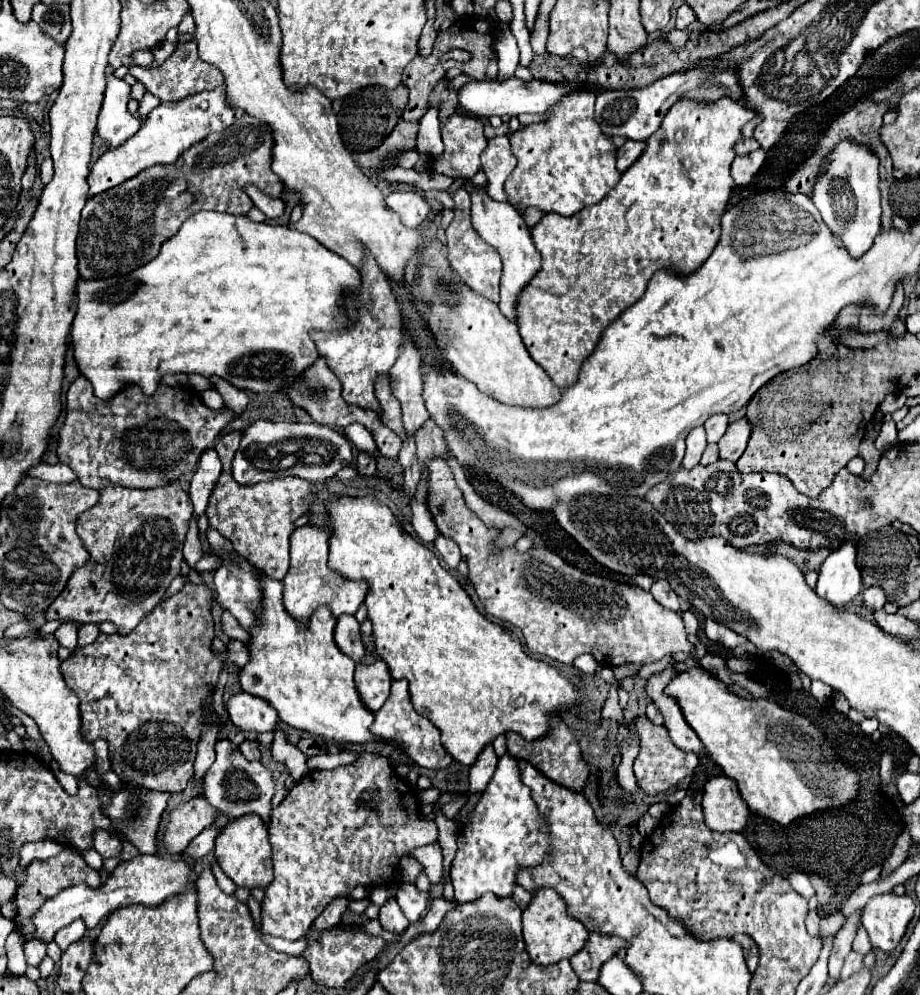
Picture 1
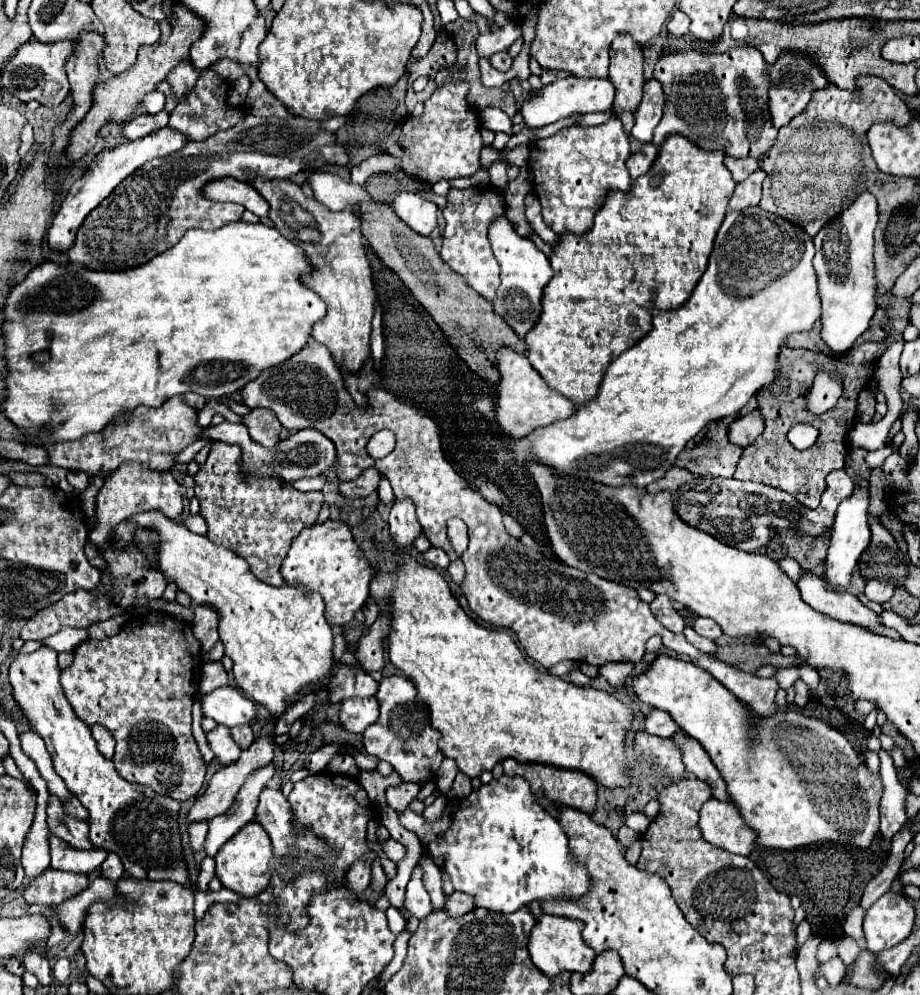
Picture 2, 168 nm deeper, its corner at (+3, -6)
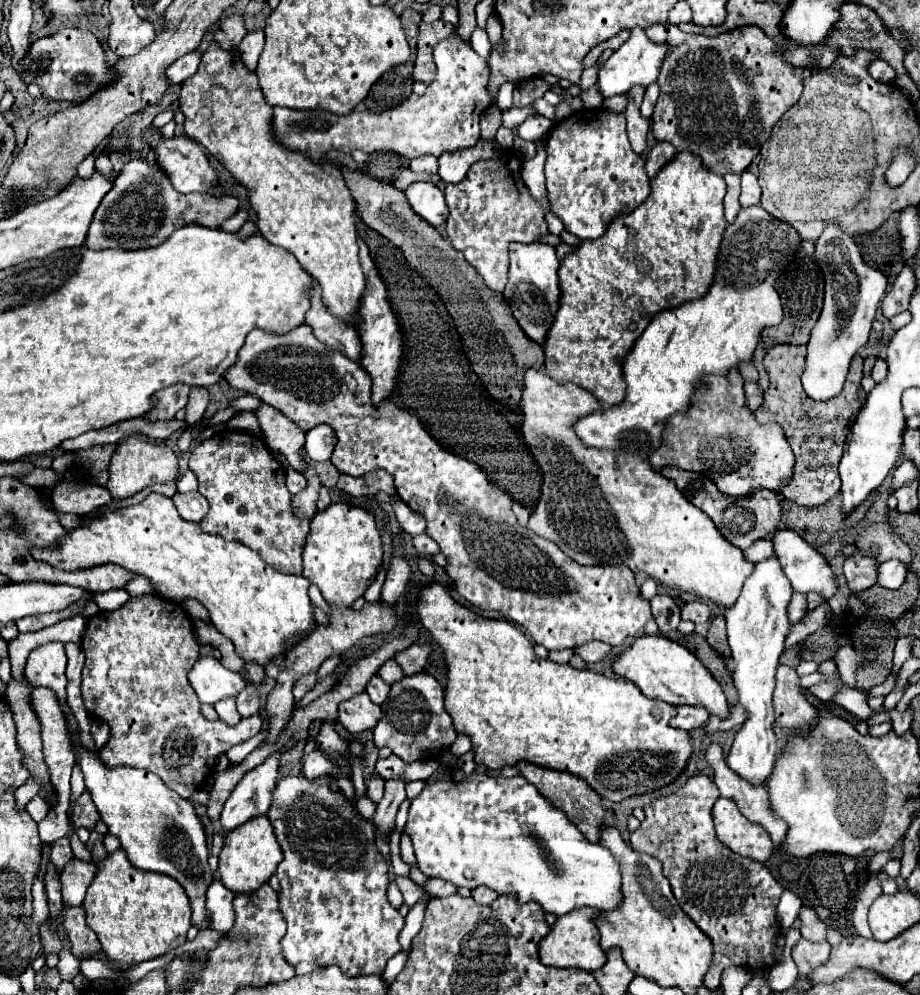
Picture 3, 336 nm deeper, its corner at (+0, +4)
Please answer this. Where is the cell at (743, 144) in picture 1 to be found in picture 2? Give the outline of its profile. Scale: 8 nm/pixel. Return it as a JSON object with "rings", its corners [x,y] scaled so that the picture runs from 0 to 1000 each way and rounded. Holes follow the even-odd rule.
{"rings":[[[789,156],[789,158],[787,158],[787,166],[789,166],[791,172],[796,174],[796,178],[798,178],[800,182],[804,182],[804,180],[811,180],[811,178],[824,168],[824,160],[820,160],[820,158],[800,160],[800,158]]]}

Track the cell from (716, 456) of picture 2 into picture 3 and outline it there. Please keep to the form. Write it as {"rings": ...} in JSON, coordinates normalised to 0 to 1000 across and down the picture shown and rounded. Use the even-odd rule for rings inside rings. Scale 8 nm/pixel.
{"rings":[[[795,371],[790,379],[768,379],[768,387],[755,395],[755,403],[747,415],[734,415],[721,431],[721,447],[708,455],[712,473],[721,469],[738,469],[773,479],[788,497],[810,499],[821,491],[836,491],[849,497],[849,487],[860,483],[864,459],[855,439],[847,427],[825,427],[810,405],[808,381],[803,371]]]}

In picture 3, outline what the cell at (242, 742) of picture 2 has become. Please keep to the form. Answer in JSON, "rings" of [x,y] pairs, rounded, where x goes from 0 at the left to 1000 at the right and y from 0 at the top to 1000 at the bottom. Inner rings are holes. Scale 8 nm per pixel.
{"rings":[[[266,688],[266,692],[260,694],[258,703],[258,715],[262,717],[262,721],[273,721],[277,717],[282,717],[284,709],[282,709],[282,698],[279,692],[275,688]]]}

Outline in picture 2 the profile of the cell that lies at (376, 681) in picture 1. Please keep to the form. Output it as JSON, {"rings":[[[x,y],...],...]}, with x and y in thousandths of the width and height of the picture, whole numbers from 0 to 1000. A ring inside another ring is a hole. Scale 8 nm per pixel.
{"rings":[[[409,698],[404,703],[374,703],[370,709],[370,729],[383,737],[393,737],[400,729],[409,727],[413,719],[413,707]]]}

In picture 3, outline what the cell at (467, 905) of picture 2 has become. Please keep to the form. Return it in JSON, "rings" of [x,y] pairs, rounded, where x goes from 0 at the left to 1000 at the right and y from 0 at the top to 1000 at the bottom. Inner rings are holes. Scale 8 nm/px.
{"rings":[[[518,891],[518,893],[514,893],[514,904],[516,904],[518,908],[534,910],[540,902],[542,902],[542,897],[538,897],[536,893],[529,893],[529,891]]]}

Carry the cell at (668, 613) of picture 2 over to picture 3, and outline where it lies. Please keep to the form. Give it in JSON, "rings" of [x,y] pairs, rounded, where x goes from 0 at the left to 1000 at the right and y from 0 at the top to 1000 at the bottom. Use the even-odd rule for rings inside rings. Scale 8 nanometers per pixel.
{"rings":[[[712,598],[708,602],[708,614],[710,620],[716,628],[716,634],[723,638],[725,634],[736,632],[740,618],[738,618],[738,608],[727,600],[727,598]]]}

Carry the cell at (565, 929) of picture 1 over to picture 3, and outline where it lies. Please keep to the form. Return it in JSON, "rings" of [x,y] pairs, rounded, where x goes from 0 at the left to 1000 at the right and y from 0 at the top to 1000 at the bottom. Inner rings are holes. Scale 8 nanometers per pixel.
{"rings":[[[634,912],[625,914],[612,922],[605,924],[603,932],[599,938],[586,948],[586,962],[588,968],[595,972],[605,972],[605,974],[632,974],[638,978],[645,978],[653,974],[660,966],[658,956],[651,952],[651,934],[647,930],[647,924],[651,922],[649,914]]]}

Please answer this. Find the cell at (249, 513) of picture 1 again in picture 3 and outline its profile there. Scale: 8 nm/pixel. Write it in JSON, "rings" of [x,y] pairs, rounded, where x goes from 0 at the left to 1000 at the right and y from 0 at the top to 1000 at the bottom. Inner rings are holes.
{"rings":[[[255,431],[238,433],[208,451],[205,471],[214,477],[214,493],[227,504],[227,516],[216,524],[223,536],[260,544],[282,556],[297,572],[327,578],[327,552],[336,536],[336,524],[318,518],[318,497],[310,487],[310,471],[284,439]]]}

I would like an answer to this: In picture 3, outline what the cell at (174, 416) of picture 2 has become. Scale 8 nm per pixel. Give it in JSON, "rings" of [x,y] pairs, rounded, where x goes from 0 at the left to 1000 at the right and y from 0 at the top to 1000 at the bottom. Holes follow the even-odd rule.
{"rings":[[[199,385],[186,387],[173,395],[168,395],[171,407],[160,415],[162,421],[188,421],[188,417],[203,407],[205,399],[205,389]]]}

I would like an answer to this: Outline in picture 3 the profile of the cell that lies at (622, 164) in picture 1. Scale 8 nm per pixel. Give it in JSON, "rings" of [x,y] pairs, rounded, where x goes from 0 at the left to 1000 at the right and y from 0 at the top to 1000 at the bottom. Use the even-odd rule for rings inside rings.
{"rings":[[[723,142],[714,144],[703,156],[703,176],[710,180],[718,172],[718,168],[725,166],[734,156],[736,156],[736,152],[732,146],[727,146]]]}

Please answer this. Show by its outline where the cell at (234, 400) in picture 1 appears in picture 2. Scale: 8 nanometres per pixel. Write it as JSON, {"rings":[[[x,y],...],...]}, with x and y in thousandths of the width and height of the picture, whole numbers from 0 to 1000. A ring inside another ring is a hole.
{"rings":[[[272,411],[272,415],[263,419],[263,425],[270,429],[274,441],[287,445],[287,449],[298,449],[304,443],[304,423],[291,411]]]}

